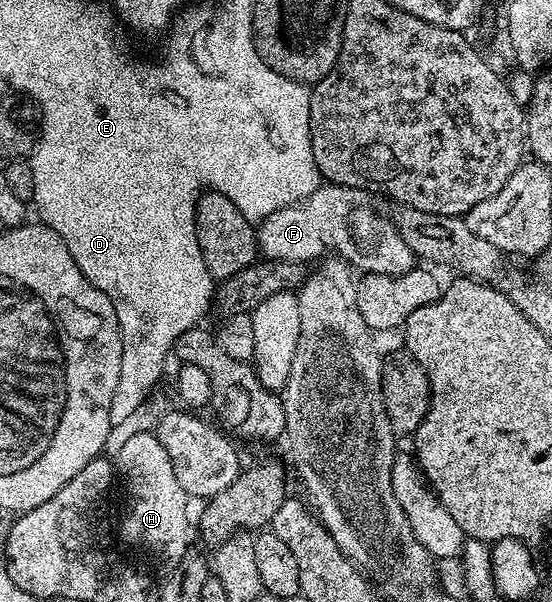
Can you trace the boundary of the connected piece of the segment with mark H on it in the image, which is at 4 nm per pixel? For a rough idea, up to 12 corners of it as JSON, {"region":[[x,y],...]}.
{"region":[[138,431],[118,447],[132,546],[181,557],[188,496],[164,445]]}

